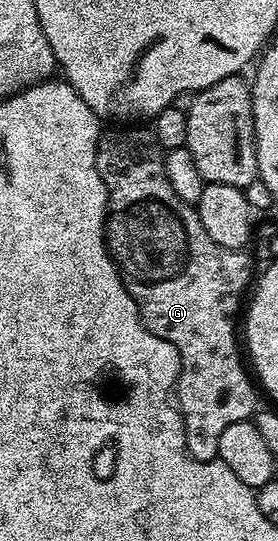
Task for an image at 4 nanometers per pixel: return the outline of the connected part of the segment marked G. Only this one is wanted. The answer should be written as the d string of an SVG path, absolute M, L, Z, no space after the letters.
M111 127L108 128L111 129L108 133L106 130L99 138L95 162L97 163L97 171L107 188L107 223L105 226L107 252L115 260L115 265L119 269L124 287L126 287L129 295L137 303L139 317L145 323L145 327L149 331L153 331L153 335L157 335L161 339L173 343L173 347L177 347L179 352L179 383L175 387L174 396L177 398L177 408L183 415L187 450L193 459L213 461L219 456L221 431L225 431L225 427L229 427L233 423L252 420L257 412L257 406L255 406L255 389L257 393L257 385L253 380L252 374L249 372L248 366L246 364L243 366L239 362L239 349L241 353L241 345L240 342L239 345L235 342L235 316L238 313L240 316L241 313L239 300L242 299L243 292L247 289L247 284L249 284L248 289L252 284L251 261L246 257L248 254L244 250L226 249L217 243L213 243L213 239L209 239L209 235L205 235L205 227L201 227L201 219L199 218L196 206L185 203L185 199L181 199L181 195L177 195L177 191L173 191L173 187L165 175L165 163L163 162L165 150L163 146L156 141L154 132L150 128L143 128L147 127Z

